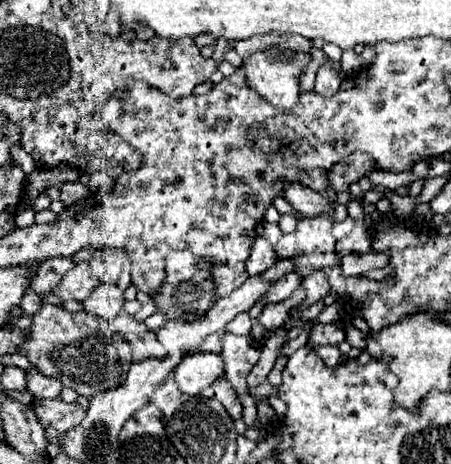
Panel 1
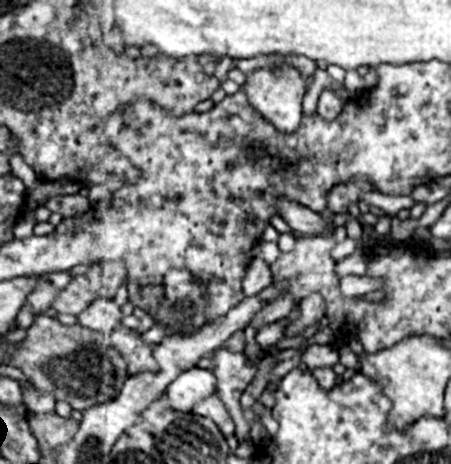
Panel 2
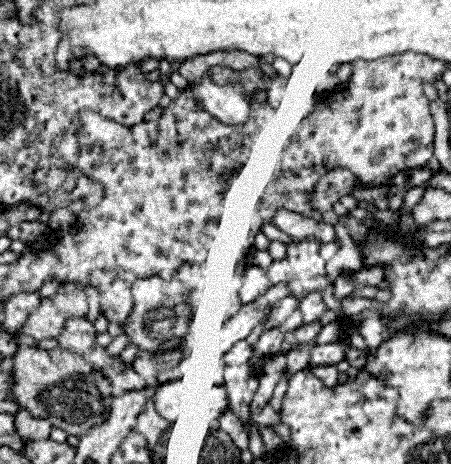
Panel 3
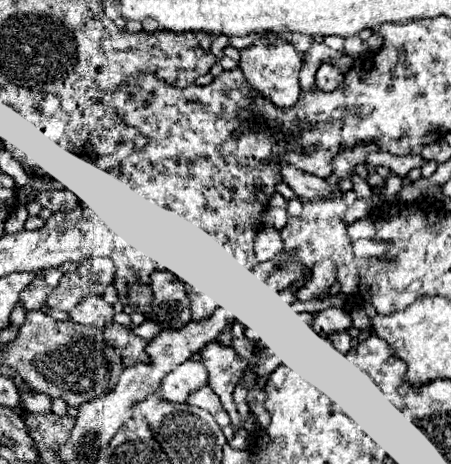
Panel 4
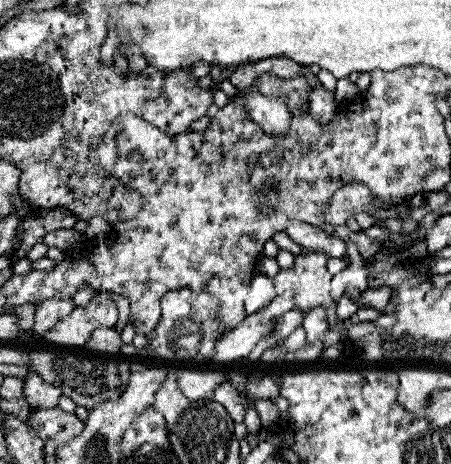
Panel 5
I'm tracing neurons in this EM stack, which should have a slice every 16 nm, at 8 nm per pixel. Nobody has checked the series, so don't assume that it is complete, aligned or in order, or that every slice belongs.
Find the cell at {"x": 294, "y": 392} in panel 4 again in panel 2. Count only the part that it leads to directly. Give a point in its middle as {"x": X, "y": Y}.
{"x": 337, "y": 456}

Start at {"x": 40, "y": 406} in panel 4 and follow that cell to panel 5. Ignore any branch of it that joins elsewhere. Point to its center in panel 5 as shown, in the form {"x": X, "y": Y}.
{"x": 41, "y": 396}

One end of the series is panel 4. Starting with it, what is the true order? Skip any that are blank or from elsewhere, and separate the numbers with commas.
4, 2, 1, 3, 5

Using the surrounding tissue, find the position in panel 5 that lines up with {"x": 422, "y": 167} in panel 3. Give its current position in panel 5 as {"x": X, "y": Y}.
{"x": 439, "y": 191}

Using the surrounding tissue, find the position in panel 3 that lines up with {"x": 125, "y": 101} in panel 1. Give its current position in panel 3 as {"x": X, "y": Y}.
{"x": 80, "y": 135}

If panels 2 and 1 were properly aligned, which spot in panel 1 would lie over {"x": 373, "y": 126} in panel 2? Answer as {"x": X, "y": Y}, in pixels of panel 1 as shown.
{"x": 371, "y": 103}

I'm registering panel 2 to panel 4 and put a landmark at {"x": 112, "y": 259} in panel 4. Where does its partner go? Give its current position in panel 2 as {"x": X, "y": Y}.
{"x": 125, "y": 260}

